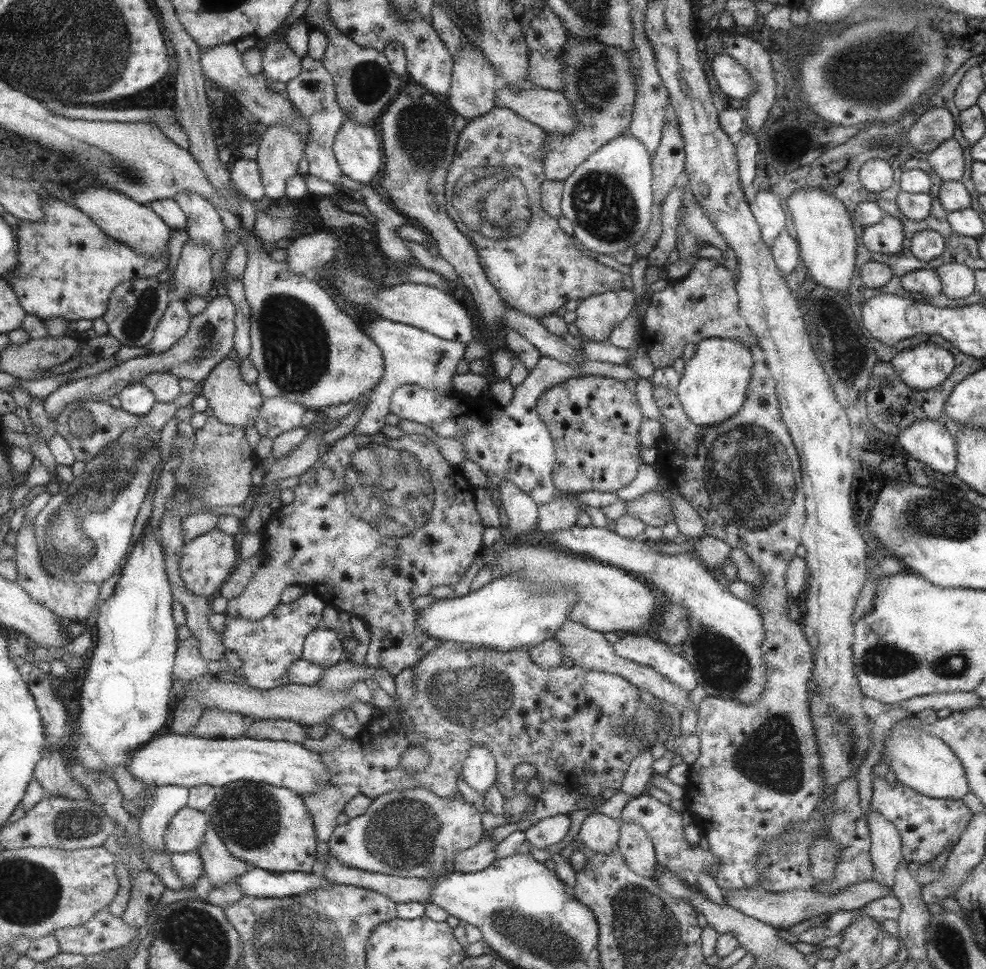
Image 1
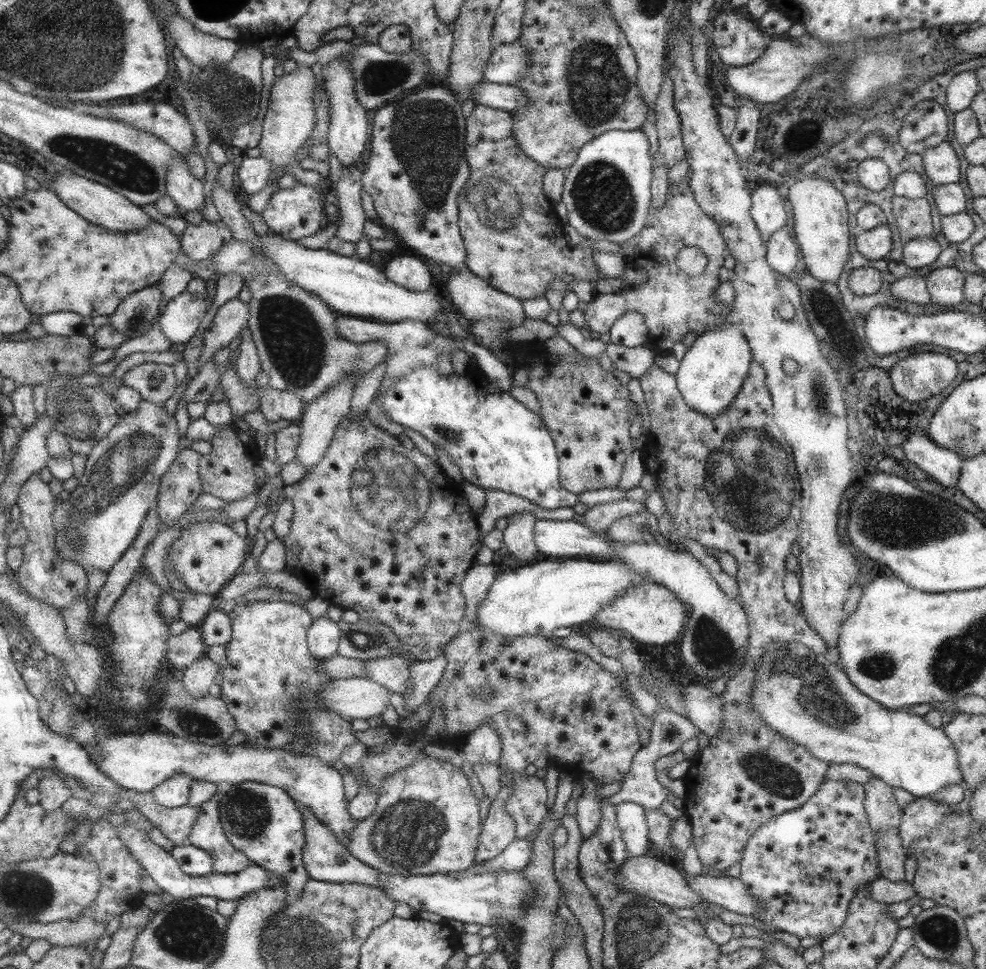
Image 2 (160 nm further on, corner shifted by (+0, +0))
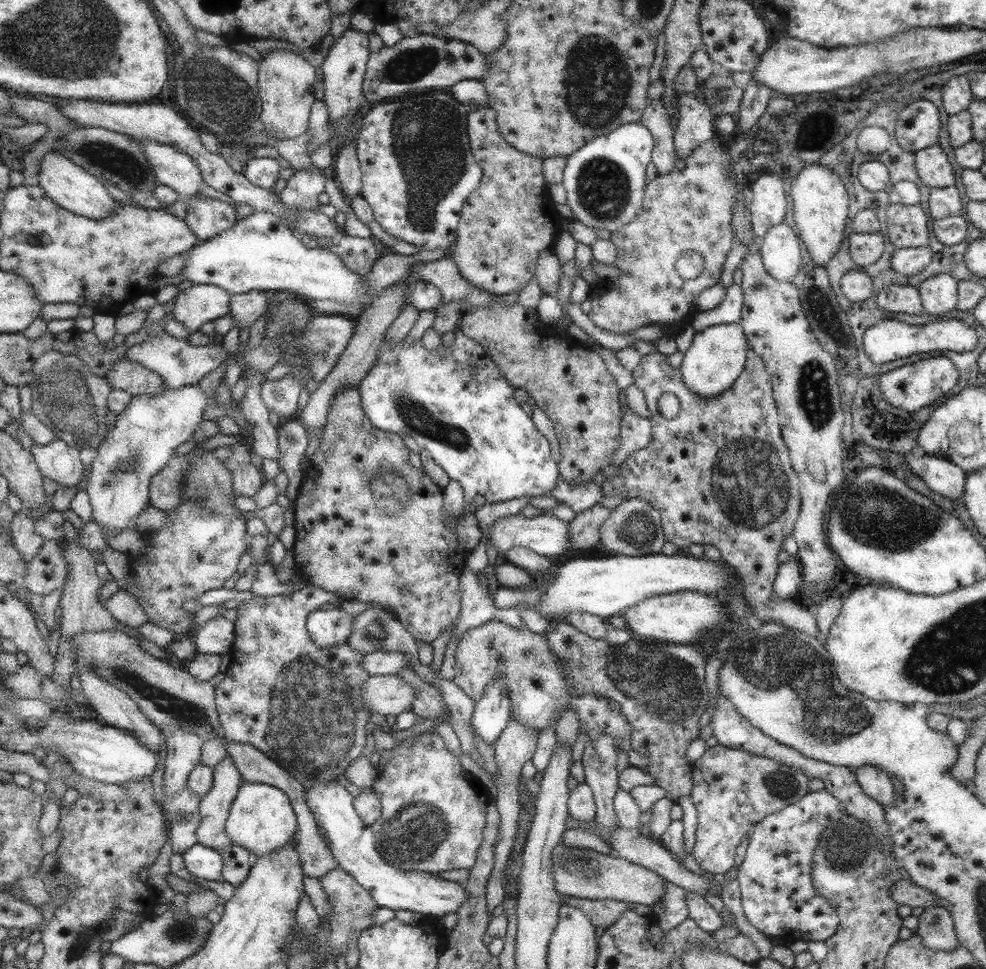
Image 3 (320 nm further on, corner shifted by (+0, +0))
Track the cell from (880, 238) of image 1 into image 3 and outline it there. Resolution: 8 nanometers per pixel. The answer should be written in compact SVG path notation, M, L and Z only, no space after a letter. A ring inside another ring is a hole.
M880 232L874 234L851 233L847 238L849 258L859 269L865 268L879 259L883 252L883 238Z

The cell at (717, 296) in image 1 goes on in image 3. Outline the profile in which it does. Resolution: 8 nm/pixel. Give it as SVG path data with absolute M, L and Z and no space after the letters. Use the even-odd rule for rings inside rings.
M709 139L694 146L684 159L676 157L671 172L651 177L648 186L644 188L643 204L637 218L625 224L619 232L610 233L609 241L616 248L612 266L619 271L619 276L613 279L611 286L606 286L602 296L590 302L587 315L597 328L628 336L643 326L661 323L667 325L670 331L679 328L685 318L693 316L696 296L718 283L717 278L722 274L726 254L735 244L732 230L733 205L736 204L741 188L728 171L730 167L733 169L727 152L713 139ZM688 250L696 252L703 259L703 270L693 280L681 279L673 266L679 255Z

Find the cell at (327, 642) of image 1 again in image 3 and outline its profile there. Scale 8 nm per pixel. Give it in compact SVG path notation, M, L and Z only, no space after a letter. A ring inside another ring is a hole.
M340 606L332 609L314 610L308 618L308 631L312 639L323 648L347 643L356 623L356 617L342 610Z

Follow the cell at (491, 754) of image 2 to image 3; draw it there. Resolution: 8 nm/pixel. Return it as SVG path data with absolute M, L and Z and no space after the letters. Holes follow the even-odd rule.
M497 680L486 688L481 700L474 702L471 726L475 736L479 736L485 744L493 744L510 720L509 699L503 686L501 680Z

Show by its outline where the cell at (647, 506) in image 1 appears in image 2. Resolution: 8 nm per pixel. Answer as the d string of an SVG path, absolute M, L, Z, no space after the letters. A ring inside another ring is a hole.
M625 498L616 501L607 502L607 504L597 504L589 508L582 514L583 526L586 526L595 534L605 534L607 527L613 521L630 514L635 514L639 510L645 510L645 502L637 504Z

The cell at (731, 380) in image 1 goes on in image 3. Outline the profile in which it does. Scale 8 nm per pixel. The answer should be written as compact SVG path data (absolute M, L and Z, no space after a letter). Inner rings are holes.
M739 323L716 324L697 331L679 366L684 384L701 398L716 397L739 378L748 352L747 338Z

